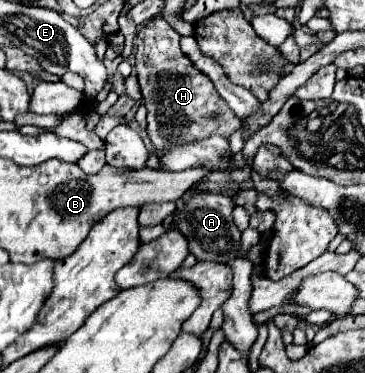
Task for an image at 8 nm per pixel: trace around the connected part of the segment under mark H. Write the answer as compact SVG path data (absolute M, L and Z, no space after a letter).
M155 16L147 22L145 28L137 34L137 52L135 52L135 72L143 94L143 104L147 106L147 132L161 158L171 144L193 144L215 134L231 136L239 130L241 120L225 108L225 100L217 96L213 82L179 48L181 36L169 28L169 24Z

